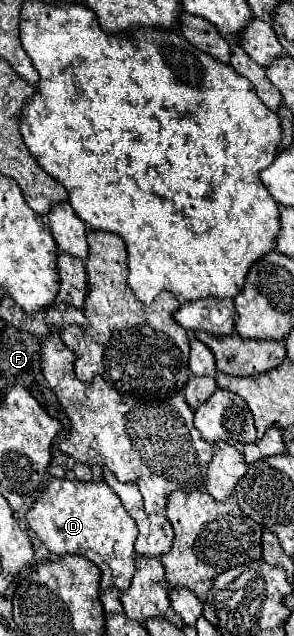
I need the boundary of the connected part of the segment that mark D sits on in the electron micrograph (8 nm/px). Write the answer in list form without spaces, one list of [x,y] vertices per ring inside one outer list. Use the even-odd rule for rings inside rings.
[[[51,479],[27,513],[27,521],[45,547],[57,555],[81,555],[101,569],[101,589],[127,591],[135,575],[137,523],[127,515],[107,483]]]

